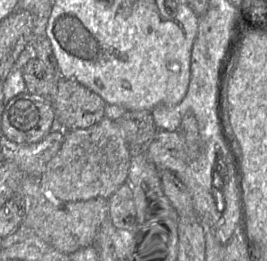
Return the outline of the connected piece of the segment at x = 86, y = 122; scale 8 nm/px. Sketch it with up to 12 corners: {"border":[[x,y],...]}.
{"border":[[59,76],[52,105],[60,128],[86,129],[106,104]]}

